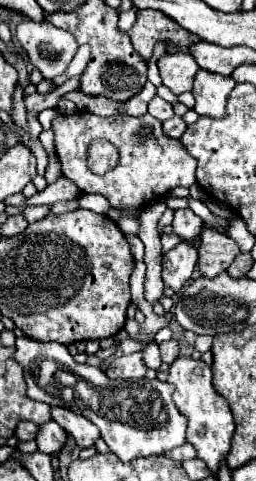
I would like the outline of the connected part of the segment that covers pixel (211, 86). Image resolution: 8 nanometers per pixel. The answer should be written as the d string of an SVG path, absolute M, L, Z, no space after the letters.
M200 69L194 77L194 97L196 105L194 111L198 115L210 115L210 117L222 117L226 107L226 97L234 89L236 81L232 77L214 75L212 71Z

